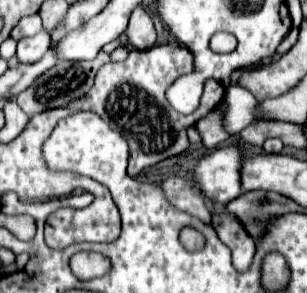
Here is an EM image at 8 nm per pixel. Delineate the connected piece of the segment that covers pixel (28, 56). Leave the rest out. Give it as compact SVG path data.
M46 30L38 32L32 38L20 40L18 42L18 50L16 50L18 62L20 64L34 64L34 62L38 62L46 54L48 46L50 46L50 34Z

